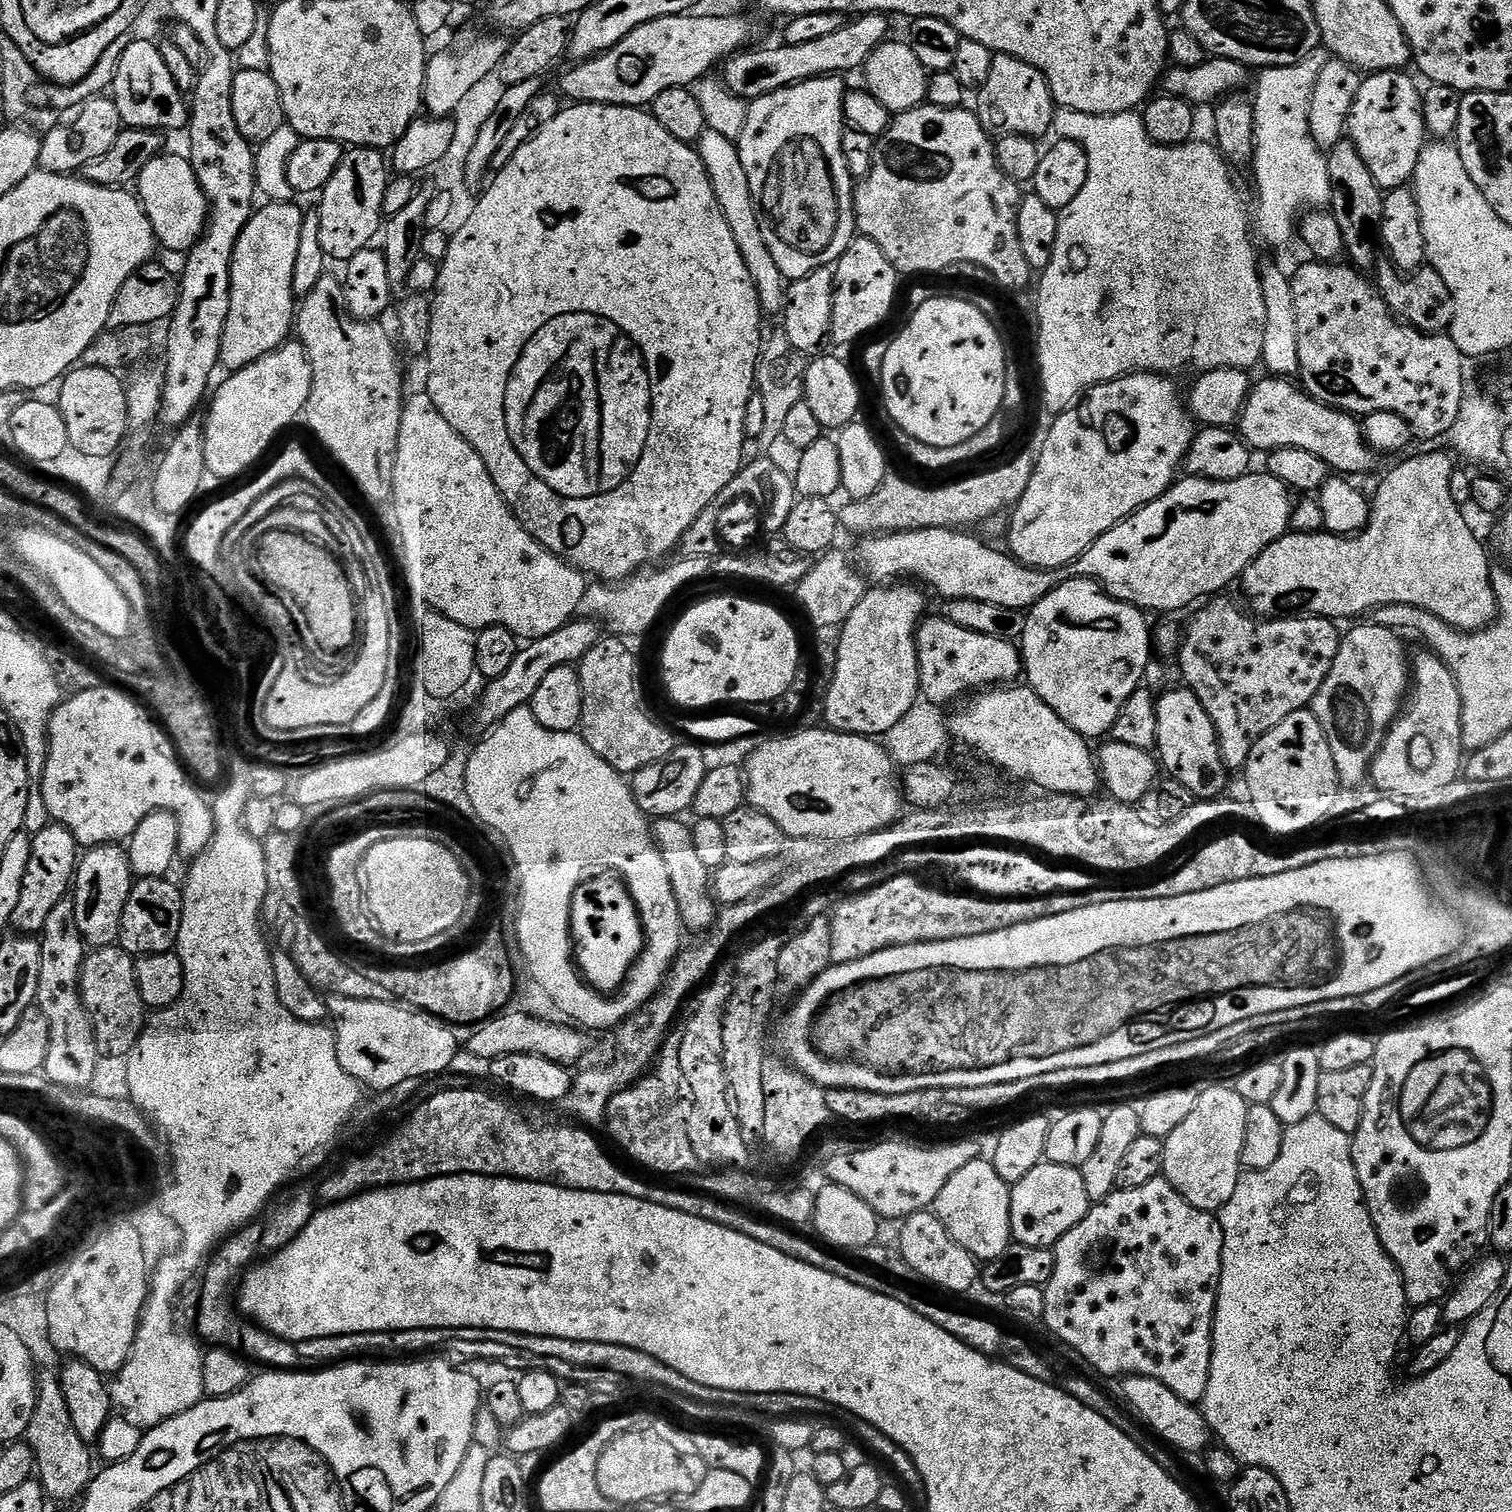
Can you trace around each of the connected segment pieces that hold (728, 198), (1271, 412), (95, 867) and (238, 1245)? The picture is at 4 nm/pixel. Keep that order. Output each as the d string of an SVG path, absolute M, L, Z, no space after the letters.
M709 128L704 129L694 147L702 158L702 166L706 166L710 186L714 186L714 198L718 198L718 206L722 206L722 218L726 218L726 226L730 226L730 234L734 234L734 242L742 253L742 262L746 262L746 270L750 270L750 278L754 278L761 309L765 313L783 313L786 281L782 270L778 270L778 265L770 255L766 238L762 238L762 226L758 222L754 194L750 194L750 178L746 178L746 169L742 167L739 147L730 138L718 134L718 130Z
M1271 374L1263 378L1265 380L1257 379L1248 391L1248 397L1244 403L1244 409L1240 411L1238 421L1238 434L1248 443L1249 448L1261 454L1267 454L1279 448L1306 450L1310 454L1318 454L1318 458L1322 458L1322 462L1326 462L1333 473L1343 474L1348 478L1356 478L1359 472L1368 472L1375 466L1378 460L1377 453L1372 451L1372 447L1364 439L1361 421L1352 413L1318 402L1309 392L1304 391L1299 383L1291 379Z
M99 844L79 857L70 898L74 902L74 922L78 922L80 936L89 949L110 948L119 941L122 910L126 910L133 883L127 851L120 844Z
M236 1234L223 1246L217 1247L214 1255L207 1261L206 1271L203 1273L203 1276L205 1275L205 1296L200 1300L201 1337L199 1336L199 1339L201 1341L209 1340L207 1342L209 1345L217 1348L227 1348L229 1352L235 1352L237 1356L262 1366L262 1334L267 1334L268 1331L249 1322L247 1319L241 1318L239 1315L236 1315L237 1317L230 1316L227 1302L216 1298L216 1296L227 1294L232 1280L234 1284L234 1282L241 1279L242 1269L245 1267L243 1252L244 1240L240 1237L240 1234Z

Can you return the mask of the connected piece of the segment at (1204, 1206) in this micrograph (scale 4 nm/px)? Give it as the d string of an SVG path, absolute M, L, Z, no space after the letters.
M1216 1084L1213 1088L1203 1089L1200 1092L1198 1102L1194 1102L1194 1110L1190 1110L1188 1117L1182 1121L1172 1133L1164 1137L1164 1175L1163 1179L1169 1180L1194 1206L1203 1212L1213 1214L1219 1213L1226 1202L1230 1202L1234 1195L1234 1186L1238 1186L1242 1169L1240 1159L1242 1158L1242 1138L1246 1138L1246 1114L1249 1104L1244 1101L1242 1094L1238 1094L1235 1087L1224 1084Z

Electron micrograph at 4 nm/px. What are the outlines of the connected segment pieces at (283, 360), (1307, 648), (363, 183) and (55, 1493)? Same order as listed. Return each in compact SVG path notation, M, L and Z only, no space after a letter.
M298 342L285 343L277 352L266 354L266 358L258 358L250 366L240 368L237 372L225 375L220 389L211 397L212 406L208 410L208 420L203 421L204 430L204 467L220 480L228 480L231 476L240 476L272 443L283 428L288 428L308 407L312 371L308 355Z
M1224 594L1217 595L1200 606L1205 608L1195 609L1197 612L1188 624L1188 633L1182 636L1178 648L1178 671L1188 691L1195 694L1198 702L1202 702L1202 710L1206 710L1206 714L1210 714L1210 722L1214 722L1222 762L1230 770L1240 770L1262 734L1274 730L1282 718L1290 718L1290 714L1305 711L1311 705L1318 690L1322 690L1322 682L1326 682L1326 674L1330 674L1330 666L1334 666L1342 632L1326 616L1247 616L1226 597Z
M352 146L345 151L338 170L334 170L334 178L326 182L323 192L318 196L318 238L329 261L347 262L354 258L354 254L369 247L375 241L372 240L375 236L377 239L382 228L384 195L389 183L390 164L381 149Z
M41 1371L36 1390L36 1409L30 1418L26 1443L32 1448L38 1469L38 1481L49 1501L64 1504L67 1500L79 1501L92 1482L94 1467L89 1445L74 1430L70 1422L70 1406L62 1398L62 1386L57 1373Z

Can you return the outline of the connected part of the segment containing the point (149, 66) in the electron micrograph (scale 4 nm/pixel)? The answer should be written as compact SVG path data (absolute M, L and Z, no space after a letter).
M137 39L132 46L127 47L118 62L110 96L116 101L124 128L145 128L171 134L175 128L183 129L188 123L189 101L174 78L170 78L170 70L166 70L166 62L162 62L159 47L153 42Z

